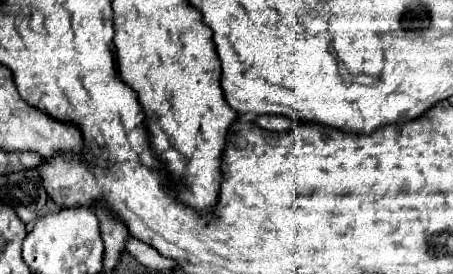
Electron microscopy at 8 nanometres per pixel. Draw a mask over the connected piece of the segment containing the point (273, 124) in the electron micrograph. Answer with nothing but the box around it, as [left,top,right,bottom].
[256,115,292,131]

